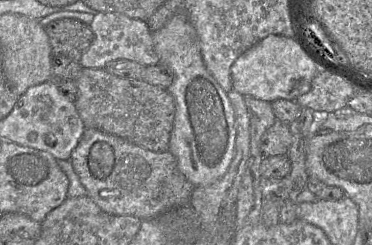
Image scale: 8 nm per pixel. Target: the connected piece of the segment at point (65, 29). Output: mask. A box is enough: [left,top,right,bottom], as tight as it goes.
[44,18,94,62]

